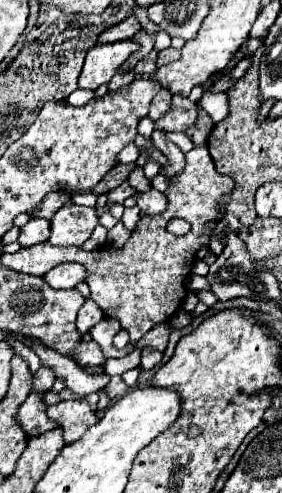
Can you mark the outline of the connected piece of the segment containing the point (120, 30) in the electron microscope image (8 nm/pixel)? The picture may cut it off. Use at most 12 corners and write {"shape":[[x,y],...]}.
{"shape":[[135,16],[103,30],[99,44],[129,40],[141,28]]}

